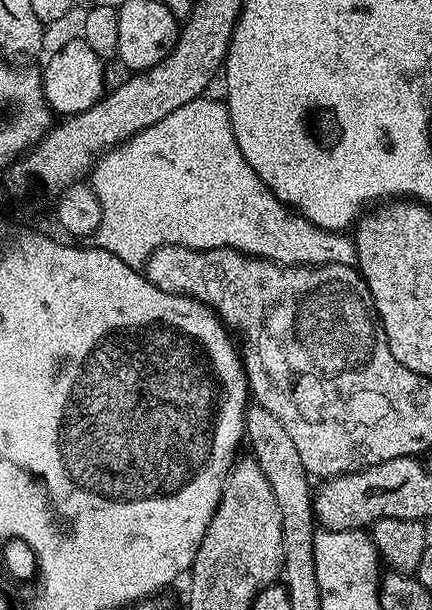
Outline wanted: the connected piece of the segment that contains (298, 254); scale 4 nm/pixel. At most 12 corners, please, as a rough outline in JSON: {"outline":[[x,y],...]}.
{"outline":[[203,96],[92,167],[92,242],[354,266],[256,176]]}

